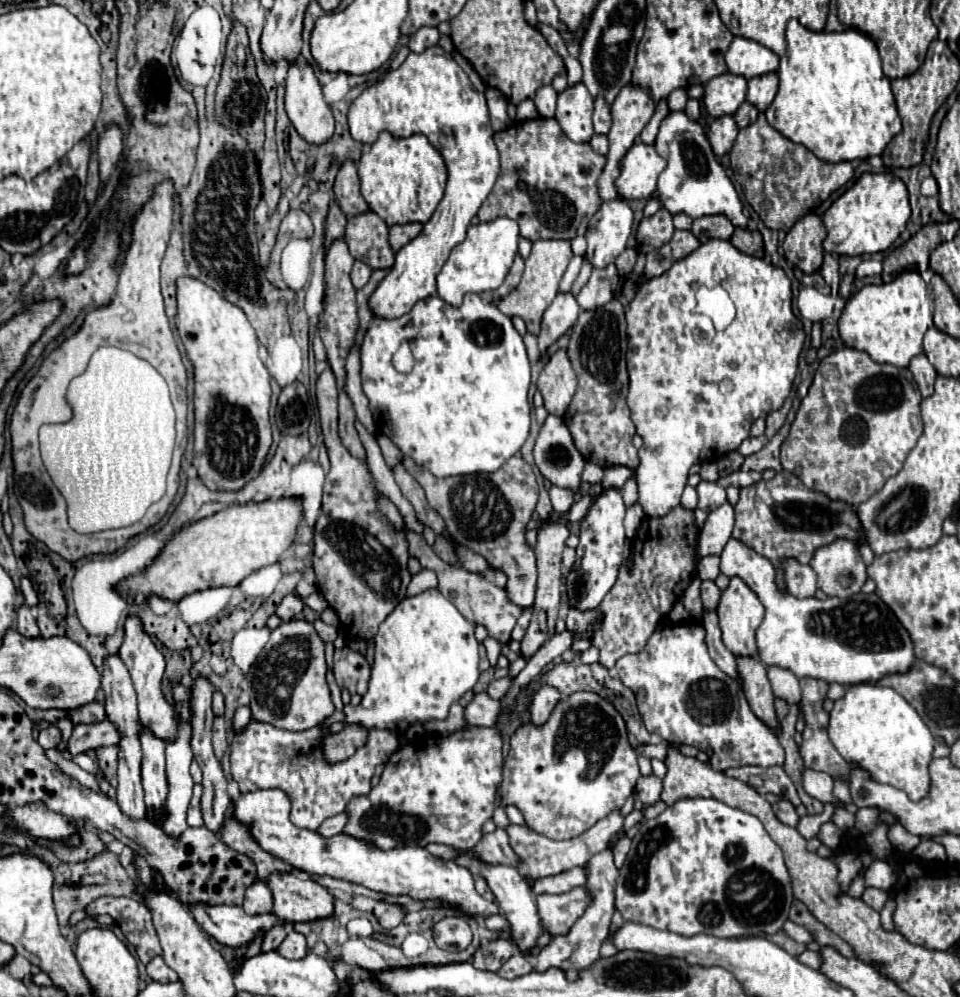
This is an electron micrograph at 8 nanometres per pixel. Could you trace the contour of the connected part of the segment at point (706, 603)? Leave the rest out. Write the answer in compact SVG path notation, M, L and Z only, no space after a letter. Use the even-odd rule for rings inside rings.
M705 580L705 582L701 584L701 600L703 600L703 608L715 612L715 606L719 604L719 598L721 598L721 590L715 586L715 582Z

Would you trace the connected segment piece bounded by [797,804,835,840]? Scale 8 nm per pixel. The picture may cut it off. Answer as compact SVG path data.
M825 804L825 810L819 814L819 816L801 816L799 824L797 824L797 832L805 838L805 840L811 840L817 836L819 832L819 826L829 822L833 818L833 812L835 808L831 804Z

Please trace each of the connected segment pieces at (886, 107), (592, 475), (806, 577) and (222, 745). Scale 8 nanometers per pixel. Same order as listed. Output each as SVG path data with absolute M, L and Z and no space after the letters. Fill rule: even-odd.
M797 20L787 24L787 52L777 70L779 92L765 116L767 122L795 144L803 144L825 162L851 162L879 156L889 140L901 132L901 118L895 108L889 78L881 70L881 58L875 42L859 30L813 32Z
M587 462L585 468L583 468L581 480L589 482L589 484L601 484L603 482L603 474L605 474L605 470L601 466L595 466L593 462Z
M783 558L781 560L781 572L783 580L787 584L787 592L795 598L809 598L815 594L817 576L807 564L799 564L795 558Z
M221 716L215 718L213 722L213 748L215 748L215 756L221 760L225 748L227 748L227 740L225 740L225 722Z

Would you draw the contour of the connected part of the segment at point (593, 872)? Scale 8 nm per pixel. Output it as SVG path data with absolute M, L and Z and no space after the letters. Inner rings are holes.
M603 850L595 854L589 860L589 874L587 874L587 890L593 896L593 904L585 910L585 914L571 926L567 934L555 936L539 954L537 954L537 966L535 972L543 972L549 968L561 968L567 974L567 980L579 978L579 974L587 968L591 968L599 960L599 948L609 936L609 924L615 910L615 880L619 876L619 870L613 864L611 850Z

